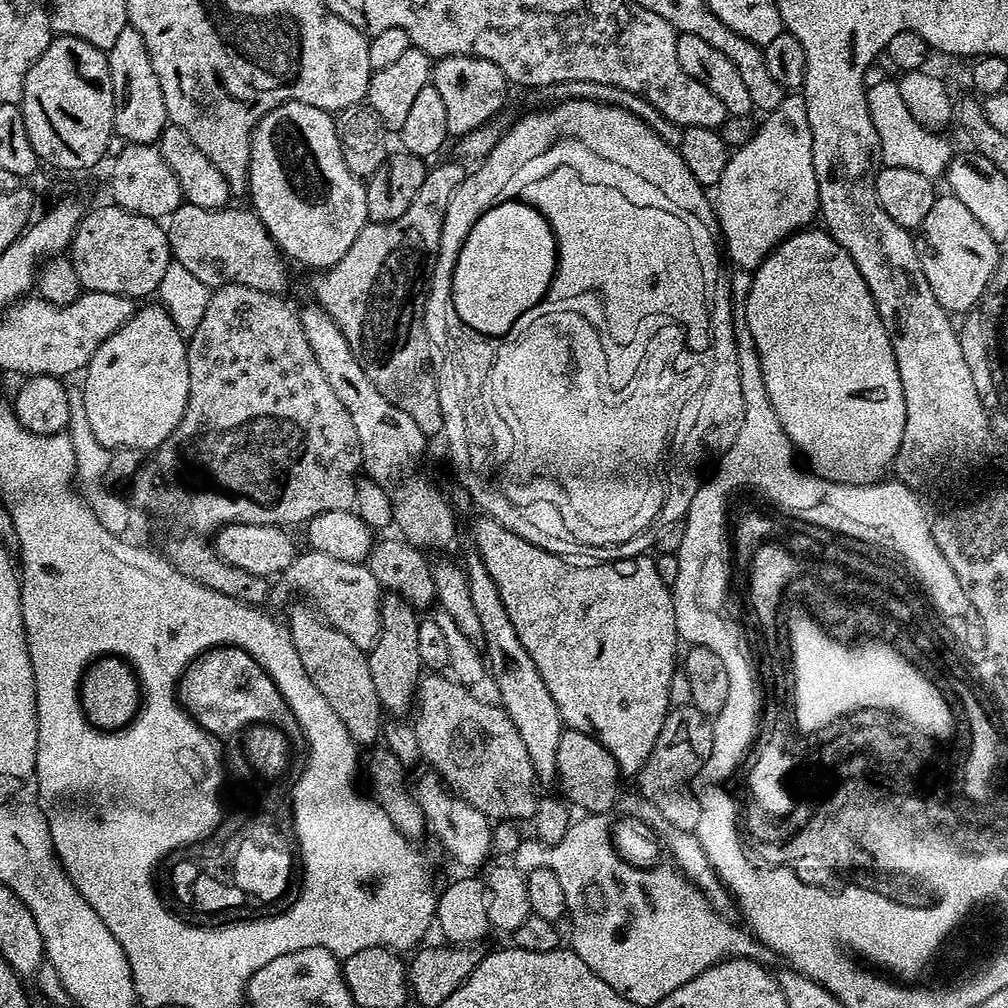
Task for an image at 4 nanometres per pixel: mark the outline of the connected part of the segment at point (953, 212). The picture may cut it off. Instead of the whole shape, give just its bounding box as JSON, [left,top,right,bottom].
[914,194,1001,314]

